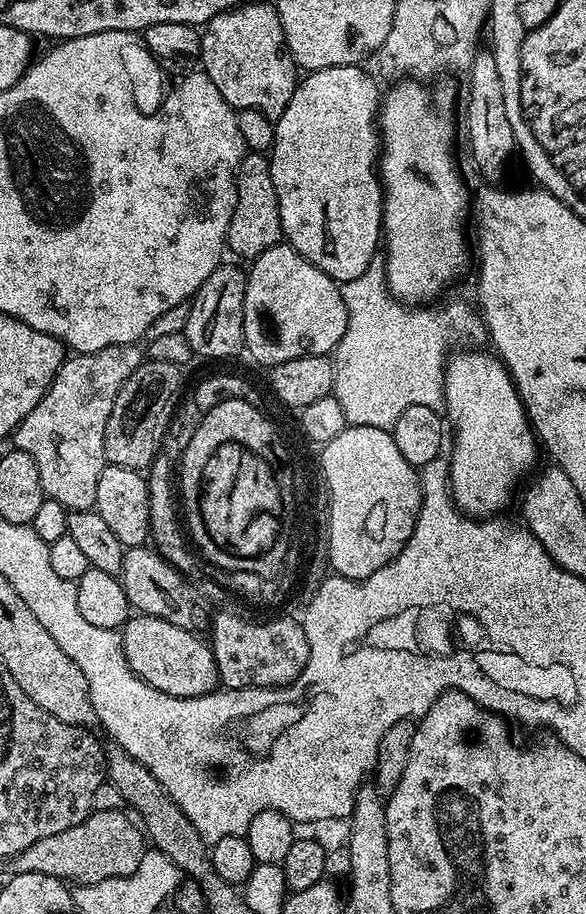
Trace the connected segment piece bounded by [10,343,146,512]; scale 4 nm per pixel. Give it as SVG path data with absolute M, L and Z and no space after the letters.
M139 343L111 344L97 352L69 355L56 371L48 393L22 418L10 440L19 451L34 458L47 499L58 502L69 512L95 509L98 478L102 478L106 463L104 431L106 422L110 422L110 410L114 410L116 395L126 378L130 378L145 359L145 349Z

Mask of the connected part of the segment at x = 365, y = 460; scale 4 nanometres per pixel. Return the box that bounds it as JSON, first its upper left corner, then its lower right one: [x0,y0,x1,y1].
[320,424,420,580]

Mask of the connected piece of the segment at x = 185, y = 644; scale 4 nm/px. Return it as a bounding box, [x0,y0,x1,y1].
[122,615,221,698]

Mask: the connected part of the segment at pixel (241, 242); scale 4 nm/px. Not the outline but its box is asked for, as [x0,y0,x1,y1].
[227,151,284,262]

